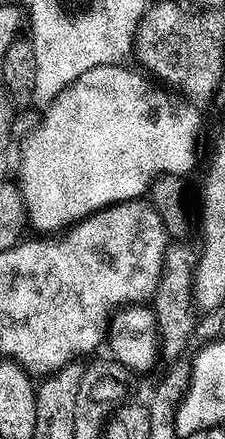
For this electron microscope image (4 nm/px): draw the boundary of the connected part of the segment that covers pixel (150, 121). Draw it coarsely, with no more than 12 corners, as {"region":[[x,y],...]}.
{"region":[[115,63],[20,151],[33,232],[195,165],[201,108]]}

